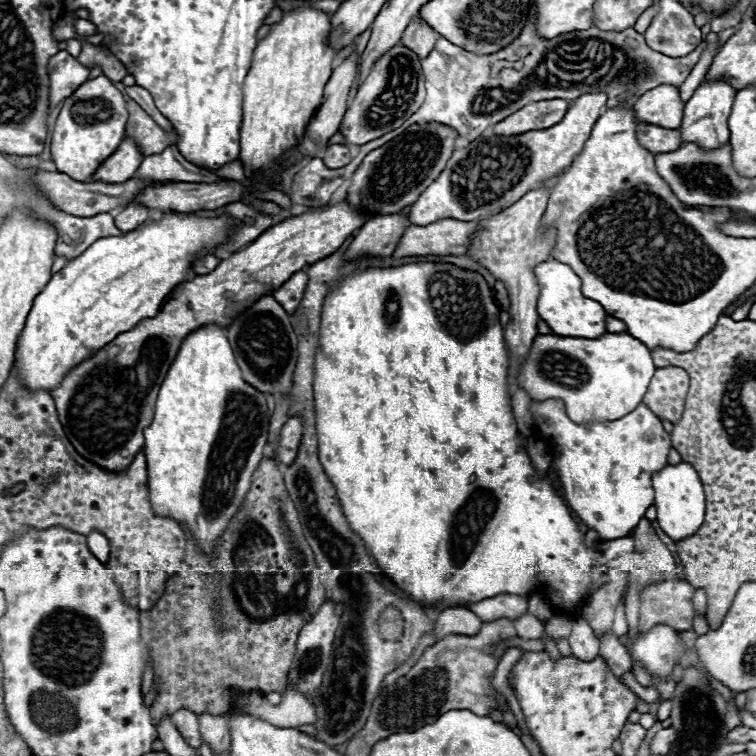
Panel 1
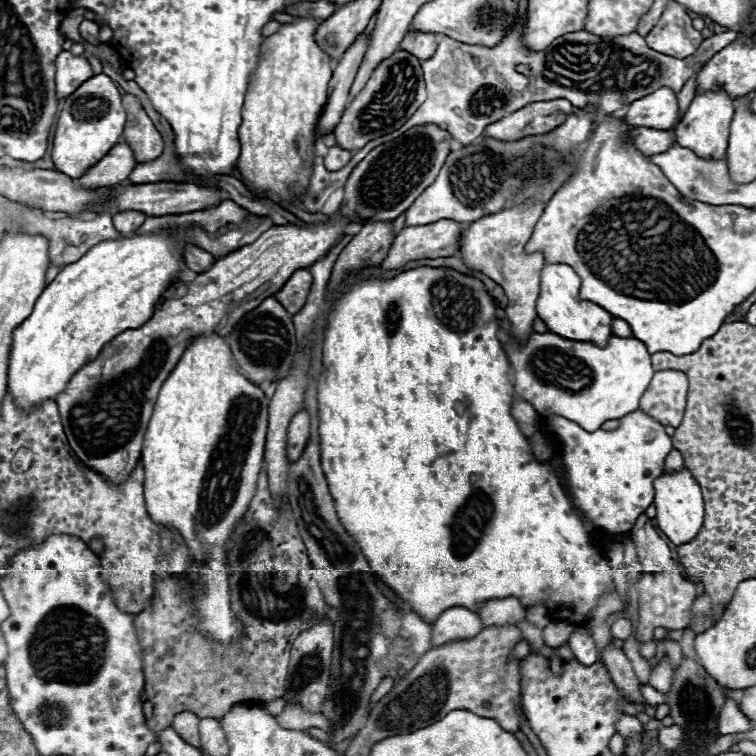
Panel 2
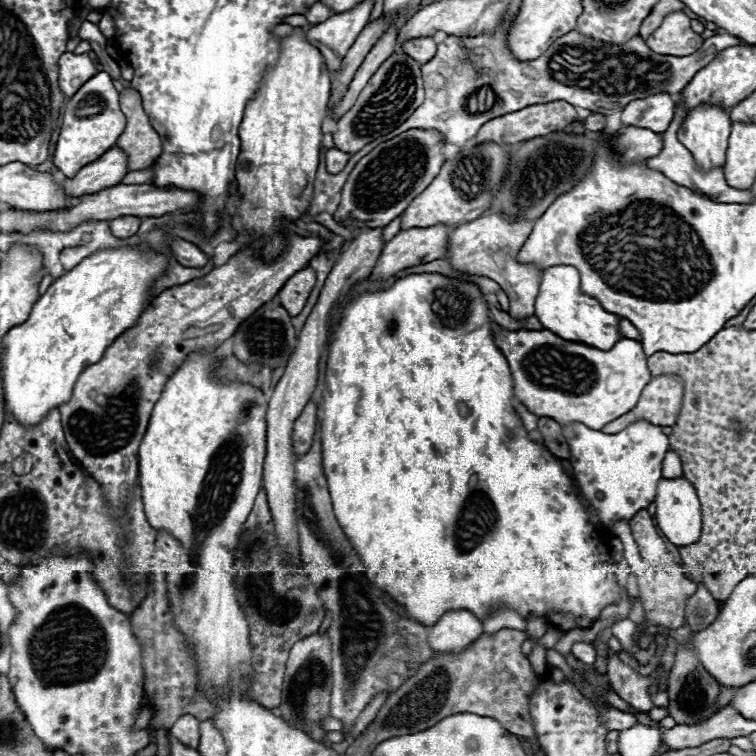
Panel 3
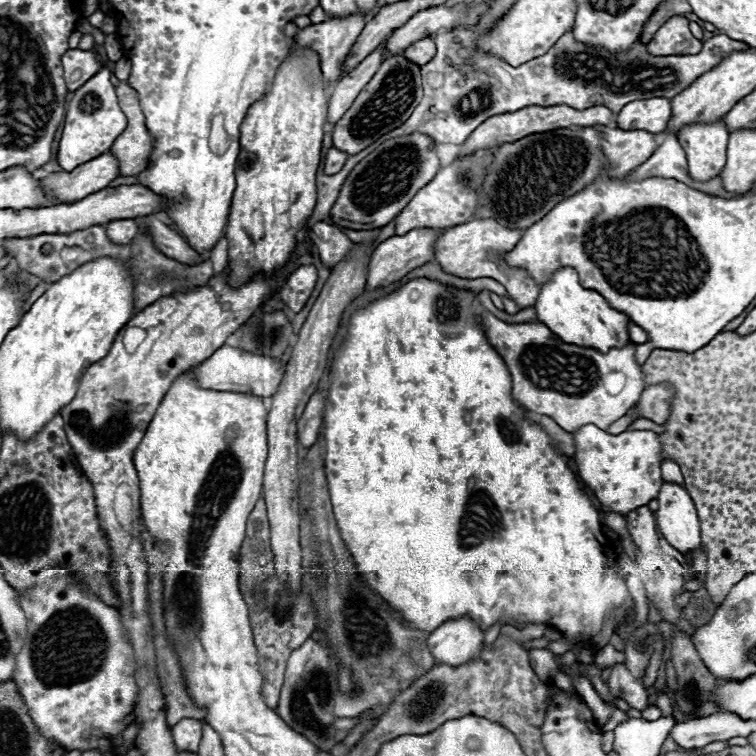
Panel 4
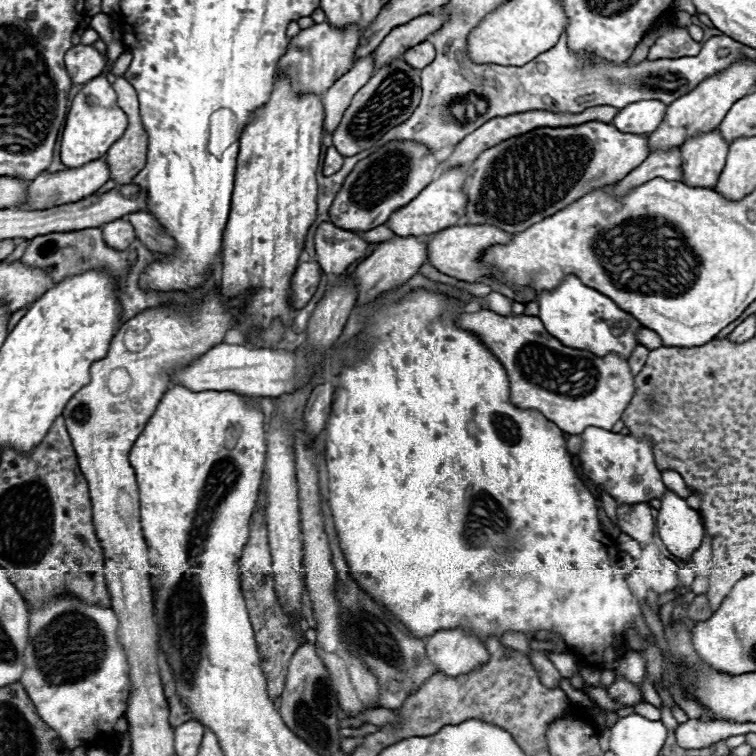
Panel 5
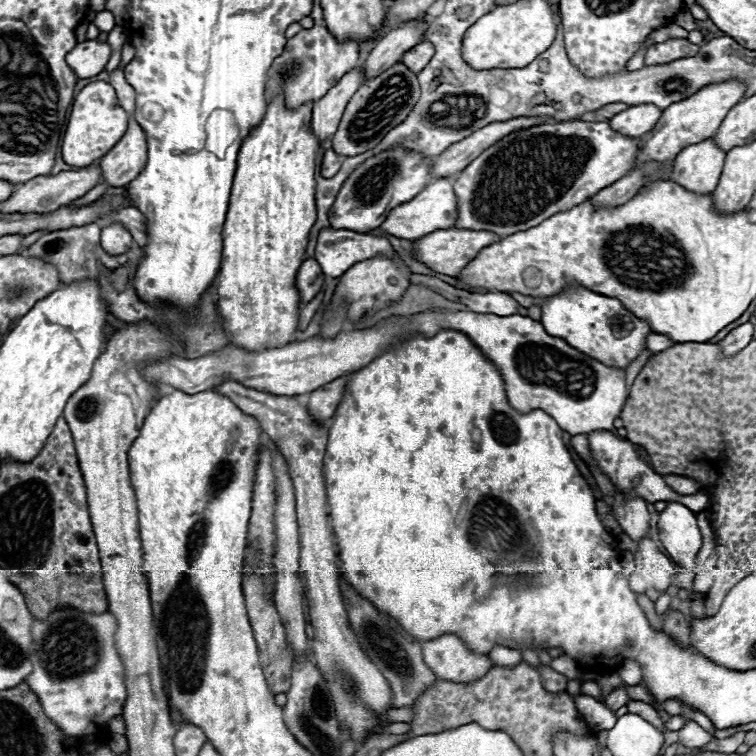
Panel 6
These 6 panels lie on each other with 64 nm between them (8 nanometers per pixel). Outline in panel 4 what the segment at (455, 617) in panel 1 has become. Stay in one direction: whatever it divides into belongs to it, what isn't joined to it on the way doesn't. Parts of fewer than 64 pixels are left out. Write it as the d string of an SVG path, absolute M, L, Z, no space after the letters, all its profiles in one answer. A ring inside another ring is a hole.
M458 618L444 622L440 628L430 632L428 650L438 664L458 668L478 658L484 646L482 630L470 618Z

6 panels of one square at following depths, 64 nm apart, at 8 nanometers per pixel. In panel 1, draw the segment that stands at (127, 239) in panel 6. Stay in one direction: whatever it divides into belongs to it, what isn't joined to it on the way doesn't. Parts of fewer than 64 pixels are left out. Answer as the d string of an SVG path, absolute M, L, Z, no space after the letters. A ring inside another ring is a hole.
M126 206L122 212L114 216L116 226L124 230L136 230L136 226L142 226L150 218L150 210L144 206Z

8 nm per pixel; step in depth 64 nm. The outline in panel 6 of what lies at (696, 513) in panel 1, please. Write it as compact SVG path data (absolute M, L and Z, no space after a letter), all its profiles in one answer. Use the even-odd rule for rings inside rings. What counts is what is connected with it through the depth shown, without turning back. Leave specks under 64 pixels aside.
M668 502L658 520L660 542L664 544L670 560L680 570L692 570L702 546L702 536L696 524L696 514L680 502Z

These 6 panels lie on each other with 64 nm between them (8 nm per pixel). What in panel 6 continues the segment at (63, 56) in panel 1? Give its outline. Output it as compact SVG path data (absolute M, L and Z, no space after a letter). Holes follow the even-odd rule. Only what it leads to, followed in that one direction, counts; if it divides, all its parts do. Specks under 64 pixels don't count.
M86 40L76 44L76 48L68 54L66 62L72 66L78 78L90 78L104 70L110 58L110 44L100 40Z

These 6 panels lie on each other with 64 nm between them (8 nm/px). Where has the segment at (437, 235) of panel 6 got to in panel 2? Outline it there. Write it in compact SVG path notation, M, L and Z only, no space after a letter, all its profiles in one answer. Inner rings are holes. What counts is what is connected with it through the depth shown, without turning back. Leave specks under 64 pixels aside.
M528 202L528 206L516 206L516 210L502 210L498 214L488 214L472 222L460 234L460 258L462 262L478 272L490 276L500 284L510 300L506 316L512 322L510 336L524 342L532 334L532 322L536 318L536 298L540 292L540 270L544 266L542 254L524 254L524 246L532 236L532 230L542 214L542 206Z

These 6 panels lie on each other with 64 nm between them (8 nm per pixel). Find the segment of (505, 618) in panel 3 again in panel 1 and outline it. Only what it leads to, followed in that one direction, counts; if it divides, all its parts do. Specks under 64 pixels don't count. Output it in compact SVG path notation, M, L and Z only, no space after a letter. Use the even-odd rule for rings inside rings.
M500 594L494 598L486 598L480 600L476 604L468 604L466 608L470 608L476 616L482 618L482 622L494 622L498 618L520 618L526 612L528 606L528 598L524 596L514 596L514 594Z

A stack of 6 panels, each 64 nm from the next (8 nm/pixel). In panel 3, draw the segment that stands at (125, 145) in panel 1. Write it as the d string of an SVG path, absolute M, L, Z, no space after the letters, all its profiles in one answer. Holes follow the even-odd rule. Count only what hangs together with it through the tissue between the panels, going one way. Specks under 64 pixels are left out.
M114 146L98 160L80 168L72 178L60 180L60 186L68 196L80 198L84 194L96 194L96 190L104 190L104 186L116 186L126 174L126 154Z

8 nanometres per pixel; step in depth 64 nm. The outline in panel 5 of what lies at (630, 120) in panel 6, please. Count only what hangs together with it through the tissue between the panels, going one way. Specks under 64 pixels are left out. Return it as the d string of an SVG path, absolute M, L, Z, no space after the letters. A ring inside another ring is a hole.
M640 100L622 108L612 120L612 124L618 130L630 132L630 134L650 134L660 124L660 118L664 118L664 110L666 106L662 102Z

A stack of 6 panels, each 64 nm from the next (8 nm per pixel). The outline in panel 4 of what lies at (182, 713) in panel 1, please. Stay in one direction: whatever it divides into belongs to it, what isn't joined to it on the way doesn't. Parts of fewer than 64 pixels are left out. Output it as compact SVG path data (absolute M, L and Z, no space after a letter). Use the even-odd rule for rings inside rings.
M184 718L176 726L172 726L172 736L174 736L174 744L180 752L196 754L200 738L202 738L202 722Z

